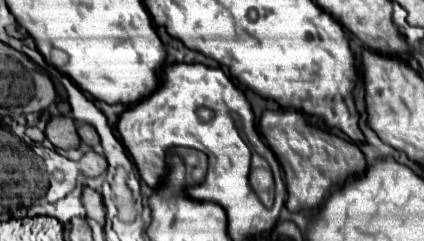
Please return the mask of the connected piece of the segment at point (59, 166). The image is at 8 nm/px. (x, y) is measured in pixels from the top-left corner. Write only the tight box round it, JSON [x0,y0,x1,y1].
[32,146,82,202]

